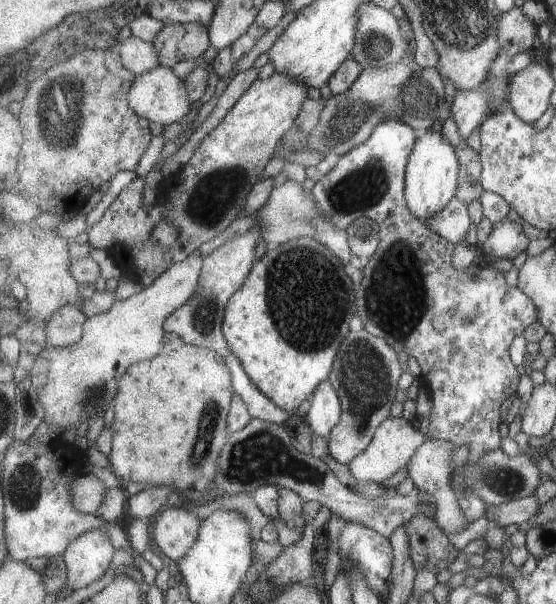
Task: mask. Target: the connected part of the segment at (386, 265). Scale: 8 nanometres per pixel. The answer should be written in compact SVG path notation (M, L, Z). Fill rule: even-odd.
M386 118L383 120L375 130L373 134L363 142L359 144L357 148L353 148L349 154L345 156L334 159L333 169L324 176L320 177L316 182L316 185L312 189L313 196L315 196L315 204L317 204L317 212L323 214L325 218L329 218L339 230L347 230L347 228L355 222L355 220L361 219L362 217L367 217L369 219L375 220L381 227L382 230L382 242L381 249L375 255L374 260L368 260L365 262L366 267L364 268L364 277L362 282L359 284L359 289L356 294L358 313L364 324L364 329L371 332L374 336L383 338L387 340L387 343L397 352L405 352L406 355L413 356L422 370L423 378L427 379L426 386L431 392L431 400L433 403L432 409L430 411L430 424L427 430L427 438L431 440L447 440L451 444L457 446L469 446L470 454L465 470L461 474L455 473L452 476L452 490L459 500L459 508L463 510L465 518L469 522L473 523L480 518L487 516L487 502L483 500L483 496L467 490L469 484L467 484L467 472L473 470L475 464L479 464L479 460L483 460L483 456L487 456L487 452L499 451L502 448L503 438L501 439L501 434L499 434L499 426L503 423L503 404L507 402L507 398L515 396L517 393L517 386L519 386L519 368L515 365L513 358L511 357L512 344L515 338L523 335L523 332L531 326L534 322L538 321L539 310L535 305L535 302L531 300L529 296L521 288L516 286L509 286L506 280L506 273L501 272L501 270L495 270L490 265L485 265L480 268L477 272L471 273L469 268L456 268L453 264L453 258L455 256L456 245L453 242L449 242L435 233L431 228L428 227L419 216L415 216L413 210L411 210L410 205L407 204L406 198L406 173L407 166L410 164L410 157L415 149L415 144L417 143L417 132L405 124L403 120L399 118Z

